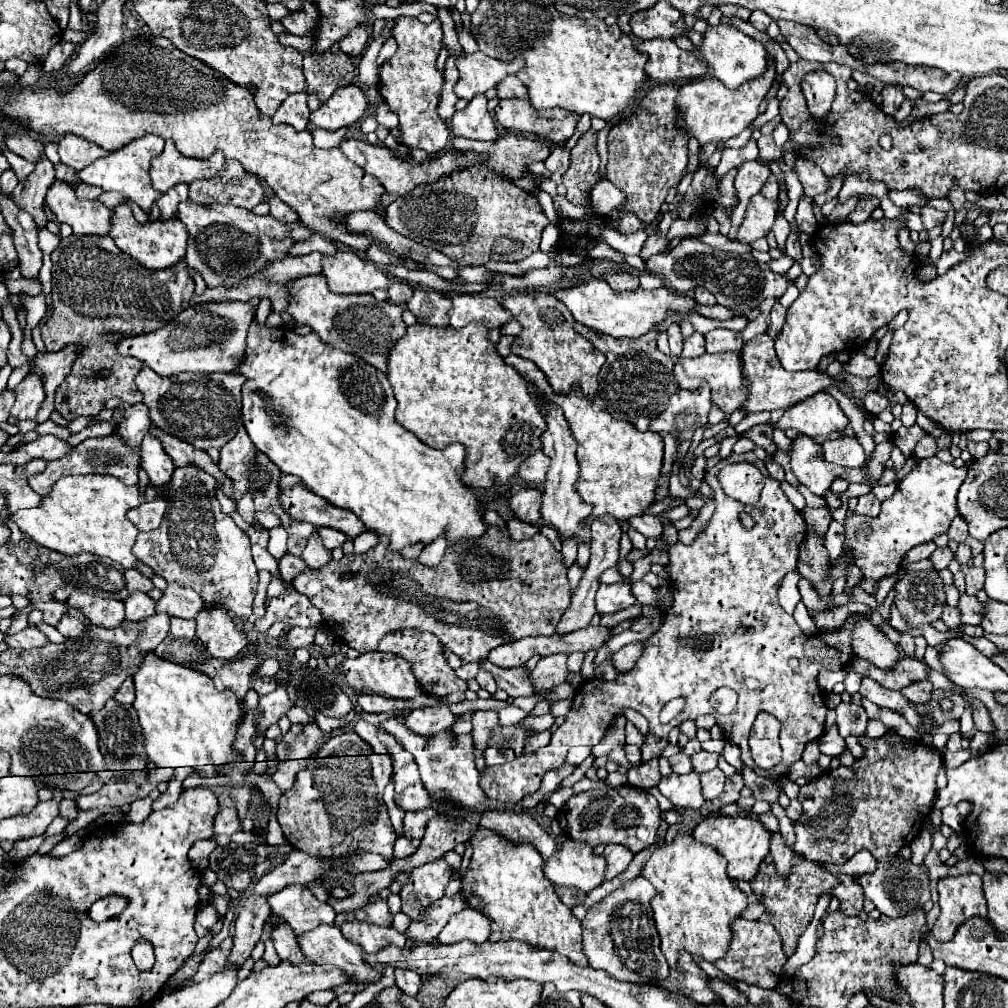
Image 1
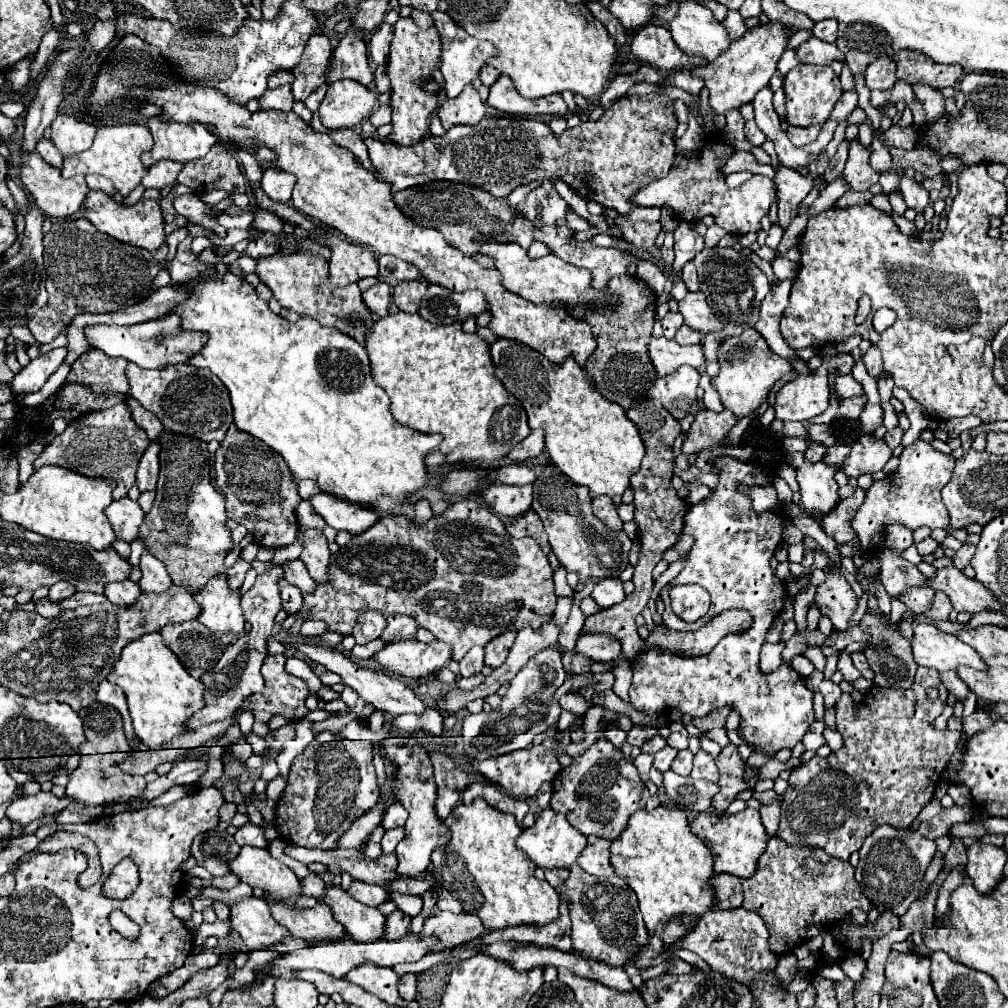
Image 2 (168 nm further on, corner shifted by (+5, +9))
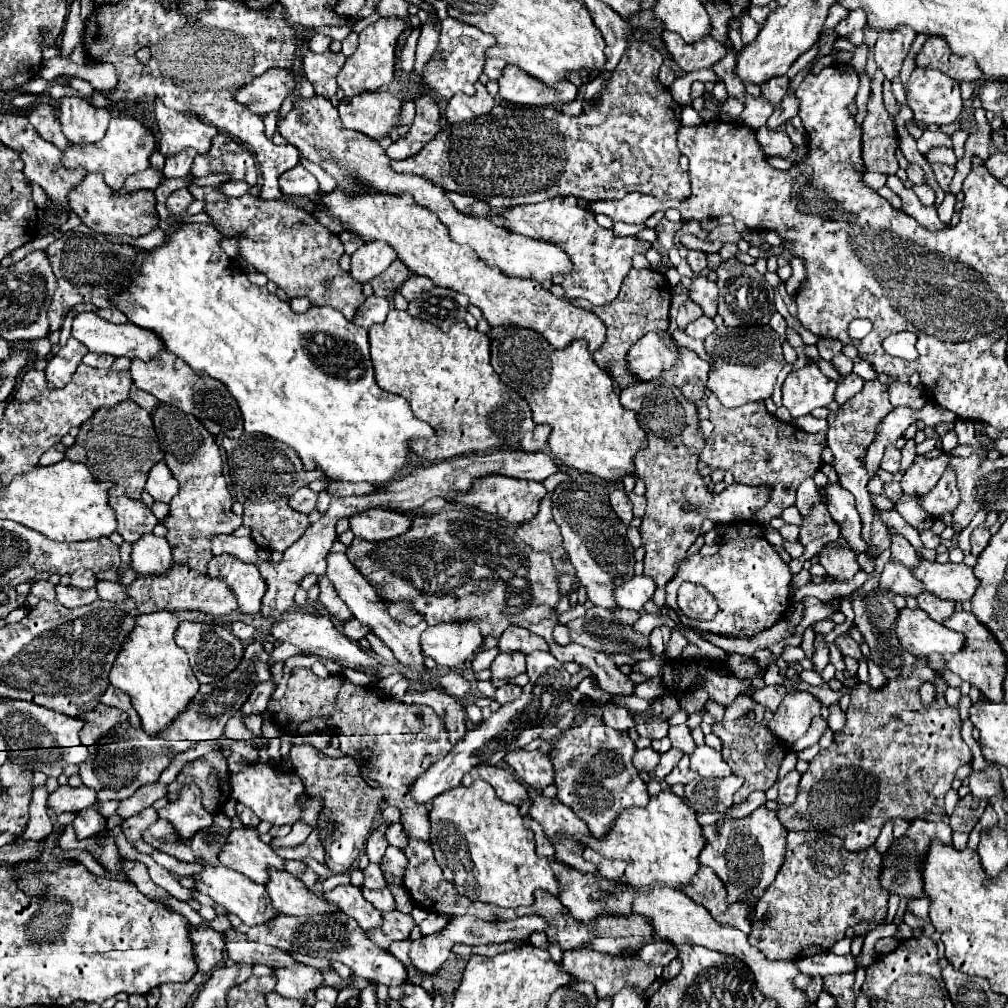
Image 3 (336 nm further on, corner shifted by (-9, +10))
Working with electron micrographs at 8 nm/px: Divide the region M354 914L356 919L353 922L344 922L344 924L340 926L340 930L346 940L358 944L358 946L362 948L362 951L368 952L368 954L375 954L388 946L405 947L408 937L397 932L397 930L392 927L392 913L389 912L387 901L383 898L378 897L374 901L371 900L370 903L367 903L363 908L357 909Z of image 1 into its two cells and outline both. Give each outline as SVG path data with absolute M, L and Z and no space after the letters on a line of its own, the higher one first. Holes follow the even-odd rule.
M378 897L371 900L366 906L354 912L358 922L370 922L376 926L392 927L392 913L389 912L387 901Z
M344 922L340 930L346 940L358 944L368 954L375 954L388 946L405 947L408 937L393 927L376 926L370 922Z

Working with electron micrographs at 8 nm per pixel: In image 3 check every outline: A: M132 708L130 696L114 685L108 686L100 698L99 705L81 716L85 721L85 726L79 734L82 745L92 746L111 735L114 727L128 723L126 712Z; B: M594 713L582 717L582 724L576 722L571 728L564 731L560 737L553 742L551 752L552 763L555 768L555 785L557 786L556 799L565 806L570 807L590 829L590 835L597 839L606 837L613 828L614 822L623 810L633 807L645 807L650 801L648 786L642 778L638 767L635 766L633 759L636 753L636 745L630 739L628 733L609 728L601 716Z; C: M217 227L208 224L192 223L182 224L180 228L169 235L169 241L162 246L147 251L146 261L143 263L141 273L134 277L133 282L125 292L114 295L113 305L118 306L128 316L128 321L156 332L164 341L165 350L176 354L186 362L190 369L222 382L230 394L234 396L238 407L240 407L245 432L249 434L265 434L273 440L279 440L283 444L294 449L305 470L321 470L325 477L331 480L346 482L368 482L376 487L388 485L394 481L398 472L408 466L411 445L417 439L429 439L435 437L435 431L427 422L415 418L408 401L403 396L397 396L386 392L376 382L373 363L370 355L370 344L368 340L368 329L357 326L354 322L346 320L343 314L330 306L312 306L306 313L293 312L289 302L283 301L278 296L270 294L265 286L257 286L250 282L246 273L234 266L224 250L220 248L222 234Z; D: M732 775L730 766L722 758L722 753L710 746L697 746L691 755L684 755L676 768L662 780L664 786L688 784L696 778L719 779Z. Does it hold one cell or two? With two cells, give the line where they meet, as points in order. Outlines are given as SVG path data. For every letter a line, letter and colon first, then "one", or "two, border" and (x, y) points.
A: two, border (100, 703), (118, 707), (125, 712)
B: one
C: one
D: two, border (689, 755), (689, 766), (699, 776)

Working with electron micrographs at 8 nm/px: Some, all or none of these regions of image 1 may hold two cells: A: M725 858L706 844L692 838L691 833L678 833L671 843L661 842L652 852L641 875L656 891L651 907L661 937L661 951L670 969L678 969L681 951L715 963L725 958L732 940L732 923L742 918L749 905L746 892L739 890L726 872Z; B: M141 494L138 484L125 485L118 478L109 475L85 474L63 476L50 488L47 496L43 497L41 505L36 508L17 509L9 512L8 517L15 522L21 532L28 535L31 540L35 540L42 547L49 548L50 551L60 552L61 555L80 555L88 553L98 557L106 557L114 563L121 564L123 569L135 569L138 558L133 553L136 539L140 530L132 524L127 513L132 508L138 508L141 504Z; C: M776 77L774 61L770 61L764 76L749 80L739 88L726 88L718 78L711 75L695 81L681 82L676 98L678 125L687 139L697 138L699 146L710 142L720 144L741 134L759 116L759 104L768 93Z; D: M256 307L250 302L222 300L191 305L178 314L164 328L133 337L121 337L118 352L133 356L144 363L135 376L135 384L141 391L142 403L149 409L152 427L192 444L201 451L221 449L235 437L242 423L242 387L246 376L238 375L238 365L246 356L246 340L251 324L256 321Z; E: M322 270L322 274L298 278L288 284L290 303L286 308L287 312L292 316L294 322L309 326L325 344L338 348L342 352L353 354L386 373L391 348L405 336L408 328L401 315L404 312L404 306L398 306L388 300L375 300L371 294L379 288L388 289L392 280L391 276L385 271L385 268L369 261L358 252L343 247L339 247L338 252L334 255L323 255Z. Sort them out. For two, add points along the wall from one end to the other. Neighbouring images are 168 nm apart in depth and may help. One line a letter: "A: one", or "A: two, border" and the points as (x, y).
A: one
B: one
C: one
D: two, border (144, 365), (151, 367), (161, 375), (170, 375), (181, 371), (236, 374)
E: two, border (322, 273), (328, 288), (335, 293), (370, 293)

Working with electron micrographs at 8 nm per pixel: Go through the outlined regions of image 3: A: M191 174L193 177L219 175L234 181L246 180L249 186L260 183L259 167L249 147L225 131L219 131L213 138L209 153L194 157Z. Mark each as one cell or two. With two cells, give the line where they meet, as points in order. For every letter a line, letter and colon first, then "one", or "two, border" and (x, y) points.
A: one

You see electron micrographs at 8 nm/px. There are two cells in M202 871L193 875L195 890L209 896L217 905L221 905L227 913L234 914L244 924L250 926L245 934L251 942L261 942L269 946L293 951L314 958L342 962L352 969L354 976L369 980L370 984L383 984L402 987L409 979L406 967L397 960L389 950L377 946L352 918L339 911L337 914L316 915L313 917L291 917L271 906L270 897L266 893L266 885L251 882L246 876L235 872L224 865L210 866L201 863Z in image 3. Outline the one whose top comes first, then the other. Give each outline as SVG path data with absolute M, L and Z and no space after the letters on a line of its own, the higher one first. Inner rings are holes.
M201 863L202 871L193 875L195 890L209 896L217 905L221 905L227 913L234 914L250 927L267 925L278 918L278 910L271 906L270 897L266 893L266 885L251 882L246 876L235 872L224 865L210 866Z
M339 911L337 914L316 915L313 917L291 917L279 913L278 918L267 925L250 927L245 934L251 942L261 942L269 946L293 951L314 958L342 962L352 969L354 976L369 980L370 984L383 984L402 987L409 979L406 967L389 950L377 946L352 918Z

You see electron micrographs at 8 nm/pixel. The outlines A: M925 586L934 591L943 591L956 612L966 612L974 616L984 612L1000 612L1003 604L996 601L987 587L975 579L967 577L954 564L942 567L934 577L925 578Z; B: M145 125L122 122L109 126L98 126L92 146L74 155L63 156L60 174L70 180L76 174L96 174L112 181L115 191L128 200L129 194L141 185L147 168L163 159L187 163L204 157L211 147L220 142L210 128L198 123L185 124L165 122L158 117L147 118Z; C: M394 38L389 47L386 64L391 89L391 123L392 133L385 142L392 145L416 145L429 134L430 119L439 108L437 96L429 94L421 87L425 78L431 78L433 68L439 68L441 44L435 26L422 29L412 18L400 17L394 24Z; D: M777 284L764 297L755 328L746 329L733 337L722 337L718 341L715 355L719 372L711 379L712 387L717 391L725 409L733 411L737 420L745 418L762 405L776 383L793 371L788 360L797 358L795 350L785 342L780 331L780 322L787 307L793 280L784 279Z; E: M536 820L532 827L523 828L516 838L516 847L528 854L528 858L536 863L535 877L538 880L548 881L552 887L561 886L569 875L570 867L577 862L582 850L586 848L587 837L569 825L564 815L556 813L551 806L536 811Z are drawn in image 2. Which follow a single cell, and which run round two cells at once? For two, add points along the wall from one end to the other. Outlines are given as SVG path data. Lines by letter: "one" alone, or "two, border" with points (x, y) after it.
A: one
B: two, border (146, 125), (153, 141), (152, 146), (140, 156), (141, 163), (146, 168)
C: one
D: two, border (755, 328), (765, 340), (767, 346), (774, 353), (787, 360)
E: two, border (537, 867), (540, 866), (545, 869), (564, 868), (568, 870)

